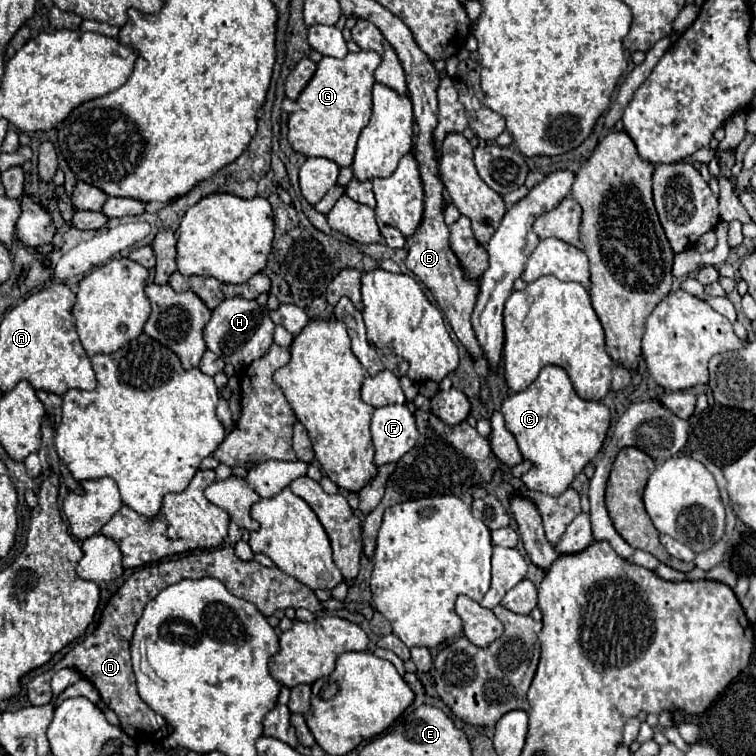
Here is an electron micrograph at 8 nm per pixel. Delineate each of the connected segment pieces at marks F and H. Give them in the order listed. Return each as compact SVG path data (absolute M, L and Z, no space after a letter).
M405 404L375 408L371 434L377 466L397 462L415 446L419 438L415 418Z
M241 296L223 300L211 314L211 320L205 328L205 342L211 352L215 352L225 362L233 364L235 370L249 366L253 360L261 358L273 344L273 328L267 308L259 306L255 300L245 300Z

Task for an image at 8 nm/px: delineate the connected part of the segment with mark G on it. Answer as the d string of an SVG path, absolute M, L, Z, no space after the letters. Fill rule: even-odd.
M357 52L345 58L323 56L309 84L301 90L299 110L289 114L287 140L295 152L303 156L323 156L339 166L351 166L355 144L371 118L371 88L375 84L373 72L379 66L377 52Z

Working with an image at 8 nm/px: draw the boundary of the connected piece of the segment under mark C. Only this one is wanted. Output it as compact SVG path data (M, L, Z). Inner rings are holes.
M545 366L527 390L517 392L503 402L501 412L507 430L517 440L523 460L533 464L521 480L527 488L549 496L561 496L585 464L597 456L611 422L609 408L601 402L579 398L567 372L559 366Z

